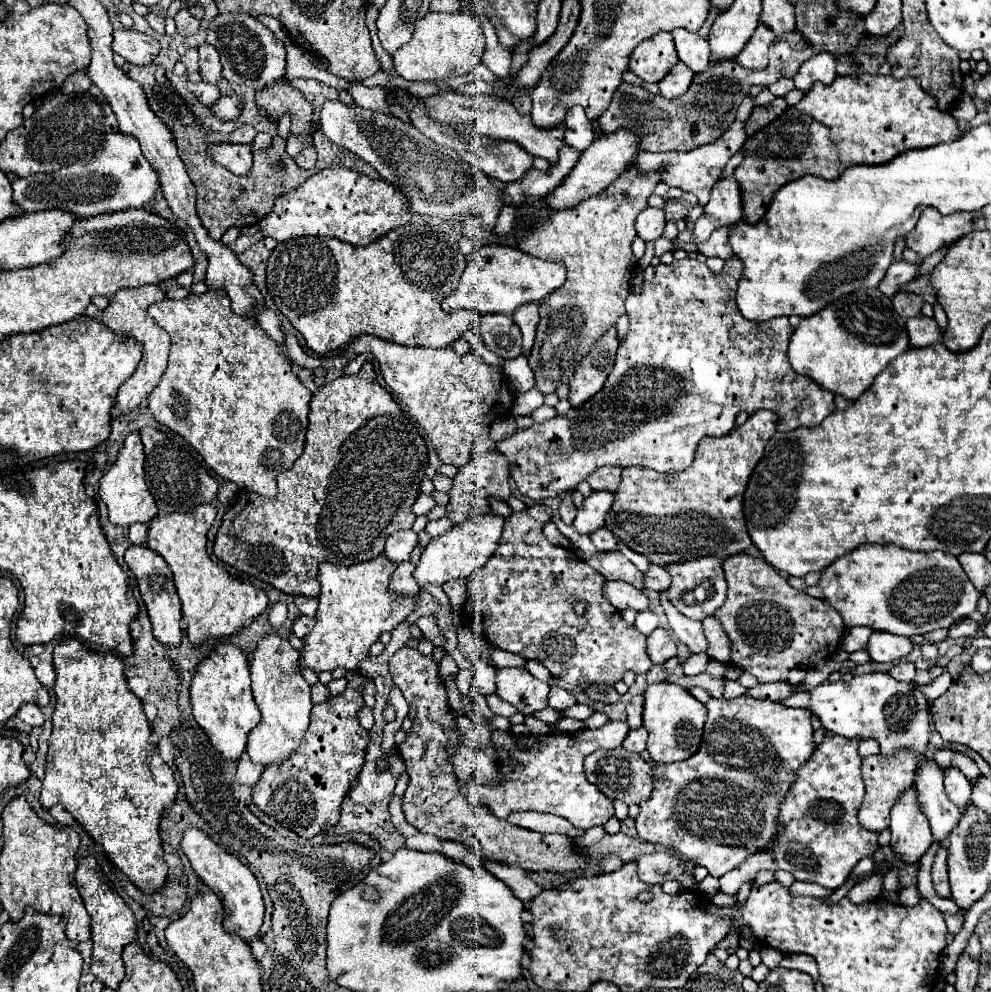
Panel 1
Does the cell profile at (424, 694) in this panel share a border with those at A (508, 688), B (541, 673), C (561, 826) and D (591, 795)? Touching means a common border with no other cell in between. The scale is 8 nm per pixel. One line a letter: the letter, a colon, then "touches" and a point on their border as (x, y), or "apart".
A: apart
B: apart
C: touches (538, 831)
D: touches (476, 806)

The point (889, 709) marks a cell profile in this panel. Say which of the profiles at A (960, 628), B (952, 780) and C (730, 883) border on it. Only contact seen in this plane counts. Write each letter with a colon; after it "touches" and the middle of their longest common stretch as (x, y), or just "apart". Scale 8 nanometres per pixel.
A: apart
B: apart
C: touches (843, 736)

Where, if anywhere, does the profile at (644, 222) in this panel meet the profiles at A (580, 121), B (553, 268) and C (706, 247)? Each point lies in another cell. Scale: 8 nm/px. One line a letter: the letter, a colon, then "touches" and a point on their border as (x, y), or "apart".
A: apart
B: apart
C: apart

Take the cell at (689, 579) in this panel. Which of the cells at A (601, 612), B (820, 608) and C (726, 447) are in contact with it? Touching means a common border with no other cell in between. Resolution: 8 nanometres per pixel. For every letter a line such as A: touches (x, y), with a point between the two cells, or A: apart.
A: apart
B: touches (726, 587)
C: touches (703, 556)

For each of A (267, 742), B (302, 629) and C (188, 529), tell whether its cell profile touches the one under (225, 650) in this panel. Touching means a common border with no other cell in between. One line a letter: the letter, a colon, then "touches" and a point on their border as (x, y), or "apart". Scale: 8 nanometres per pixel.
A: touches (255, 705)
B: apart
C: touches (221, 639)

